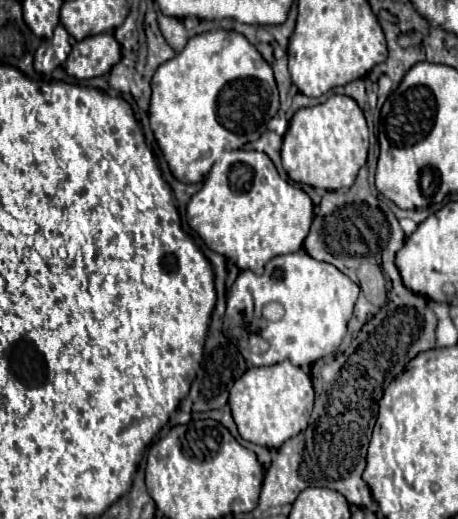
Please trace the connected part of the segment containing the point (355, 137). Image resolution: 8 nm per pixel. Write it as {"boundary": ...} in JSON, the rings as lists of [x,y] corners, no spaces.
{"boundary":[[[331,95],[325,103],[315,105],[315,107],[305,107],[299,109],[293,119],[289,121],[289,129],[283,137],[281,147],[281,161],[285,173],[289,175],[289,179],[293,179],[295,183],[303,183],[303,185],[311,185],[317,189],[327,189],[331,191],[327,185],[327,179],[353,179],[359,172],[359,169],[367,162],[369,151],[369,129],[363,117],[363,111],[359,109],[359,105],[345,95]]]}

